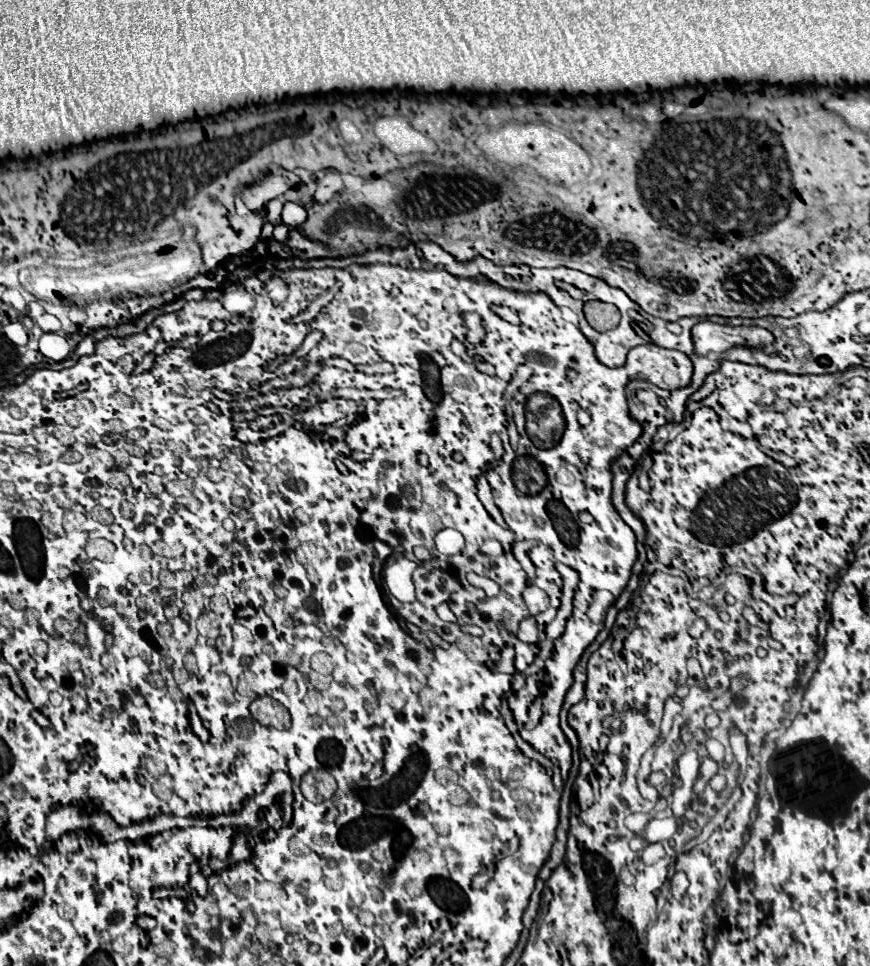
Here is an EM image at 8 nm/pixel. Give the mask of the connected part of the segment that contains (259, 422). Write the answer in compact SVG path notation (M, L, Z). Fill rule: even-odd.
M279 415L273 416L258 416L254 420L249 422L249 427L253 430L262 430L268 428L271 425L275 425L280 419Z

